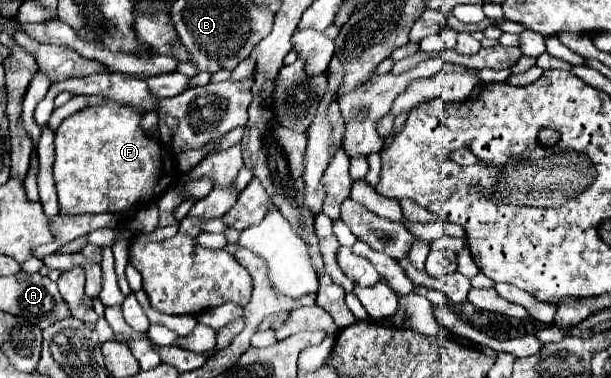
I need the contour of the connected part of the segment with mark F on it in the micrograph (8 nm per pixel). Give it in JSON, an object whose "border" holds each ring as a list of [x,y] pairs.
{"border":[[[109,101],[99,107],[87,107],[59,125],[53,171],[61,215],[127,215],[129,207],[151,203],[175,185],[177,173],[173,171],[173,159],[163,151],[155,137],[143,133],[139,121],[141,113],[133,107]]]}

